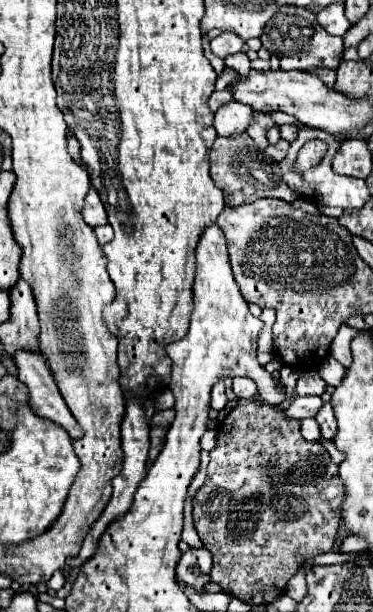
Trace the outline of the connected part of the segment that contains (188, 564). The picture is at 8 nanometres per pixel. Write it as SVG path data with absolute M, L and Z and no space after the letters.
M190 547L188 551L182 553L178 565L176 565L176 575L182 583L192 585L196 591L202 591L202 587L210 581L208 579L210 571L210 551L206 547Z

